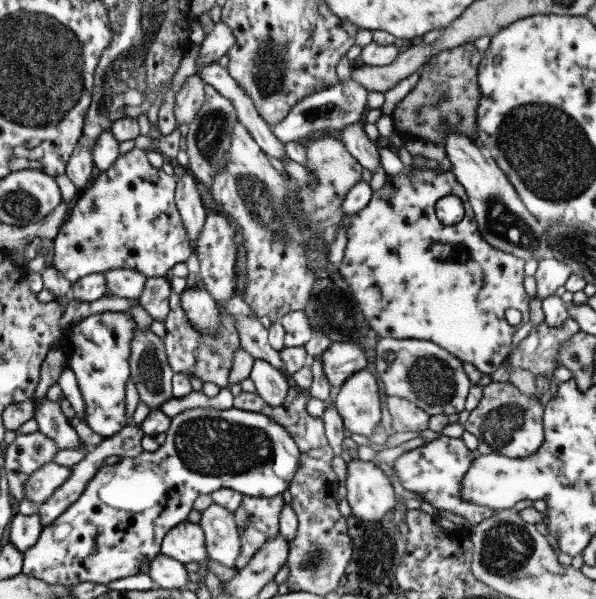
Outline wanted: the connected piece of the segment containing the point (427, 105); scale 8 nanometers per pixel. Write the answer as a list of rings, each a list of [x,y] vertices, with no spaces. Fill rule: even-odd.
[[[466,43],[438,52],[421,67],[416,85],[390,112],[393,130],[404,140],[413,137],[441,144],[449,131],[460,132],[473,142],[476,139],[476,108],[480,99],[476,72],[483,52]]]

